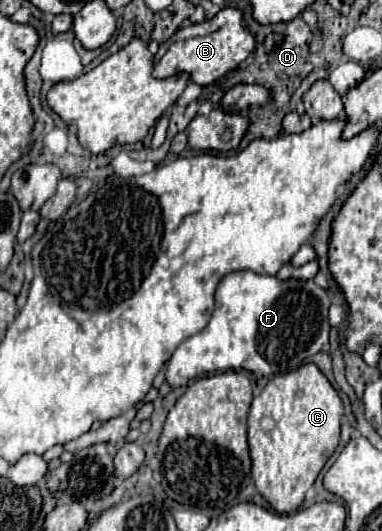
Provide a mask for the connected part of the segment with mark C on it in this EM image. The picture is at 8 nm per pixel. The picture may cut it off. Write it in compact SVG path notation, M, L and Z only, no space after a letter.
M307 363L297 371L275 375L261 395L253 399L247 417L247 440L251 453L251 477L259 491L259 495L277 511L277 513L293 513L305 499L307 489L317 479L319 471L333 455L339 443L339 423L343 417L343 403L327 377L317 369L317 365Z

